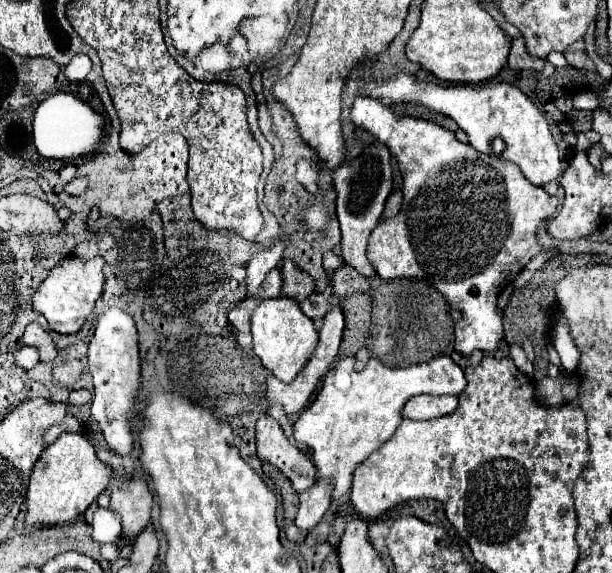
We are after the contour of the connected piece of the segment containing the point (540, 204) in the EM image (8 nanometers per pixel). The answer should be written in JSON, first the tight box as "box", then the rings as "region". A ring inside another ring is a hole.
{"box":[350,96,558,354],"region":[[[358,96],[352,104],[352,110],[350,110],[350,118],[354,122],[354,126],[358,128],[364,128],[368,130],[376,142],[382,142],[388,146],[390,154],[398,160],[399,168],[402,169],[403,176],[403,188],[402,194],[404,195],[404,204],[400,208],[400,212],[394,216],[394,218],[386,218],[386,220],[380,220],[380,224],[374,228],[370,240],[368,240],[368,258],[370,262],[374,264],[378,276],[382,280],[392,280],[392,278],[424,278],[424,280],[430,280],[444,296],[446,300],[450,302],[452,308],[458,308],[462,313],[462,320],[456,322],[456,342],[454,342],[454,348],[456,352],[464,352],[464,354],[472,354],[474,350],[482,350],[482,352],[492,352],[498,348],[498,344],[502,342],[504,338],[504,330],[502,330],[502,310],[498,310],[496,306],[496,300],[498,300],[498,294],[502,292],[504,286],[512,284],[514,278],[518,276],[518,272],[530,262],[532,256],[536,256],[538,252],[542,252],[542,248],[538,246],[536,242],[536,228],[548,220],[554,210],[558,208],[558,198],[556,196],[550,196],[546,194],[540,186],[534,186],[530,184],[524,174],[520,172],[520,168],[512,162],[506,162],[506,160],[500,160],[498,156],[490,156],[490,154],[480,154],[476,152],[470,144],[462,144],[456,140],[454,132],[438,126],[438,124],[432,124],[428,120],[420,120],[420,118],[410,118],[410,116],[398,116],[394,110],[390,110],[388,106],[384,106],[382,102],[378,100],[370,100],[370,98],[364,98],[364,96]],[[474,322],[492,322],[492,328],[478,328],[478,324]]]}

